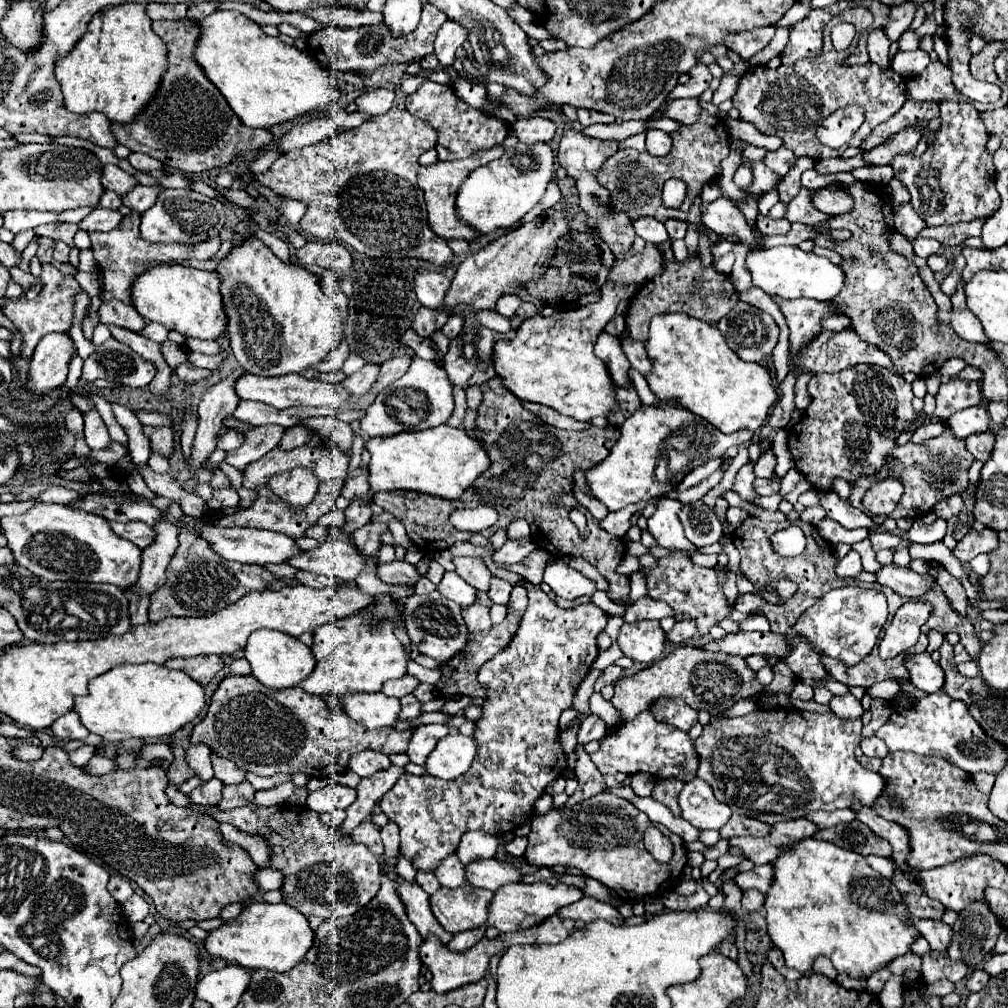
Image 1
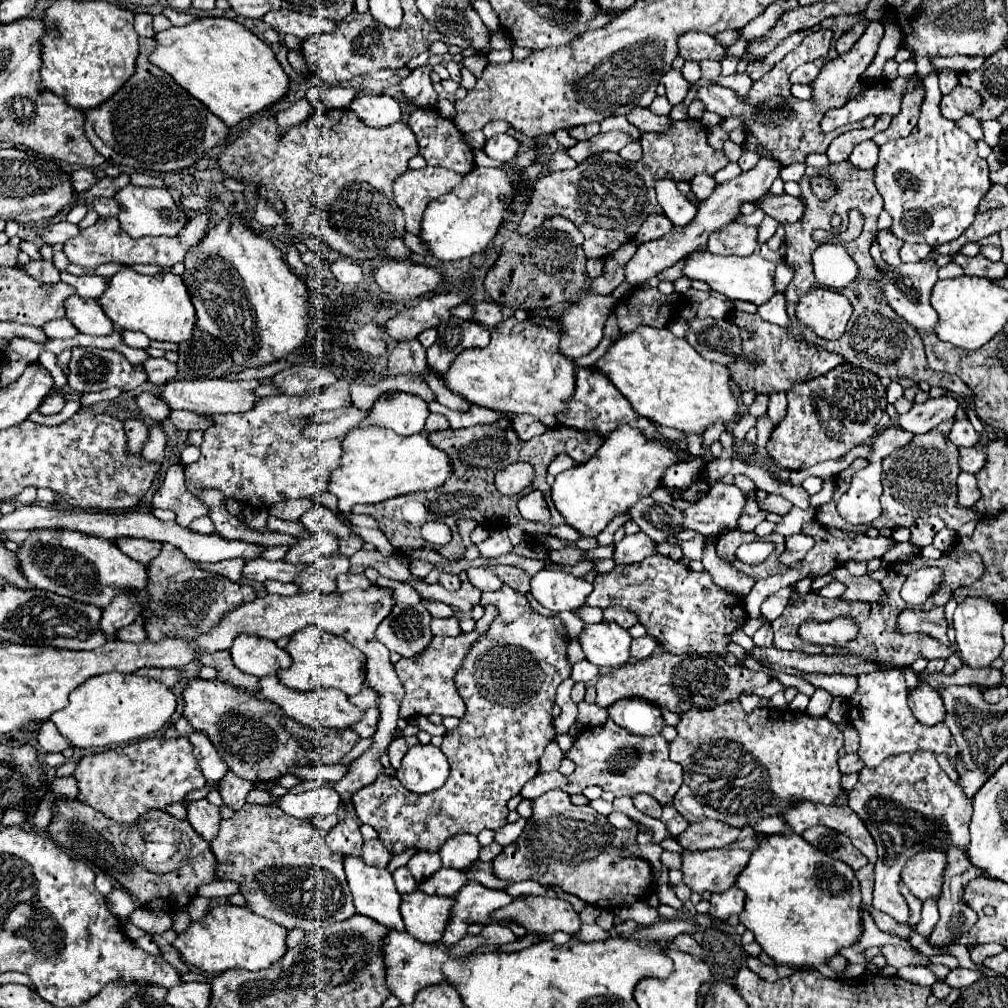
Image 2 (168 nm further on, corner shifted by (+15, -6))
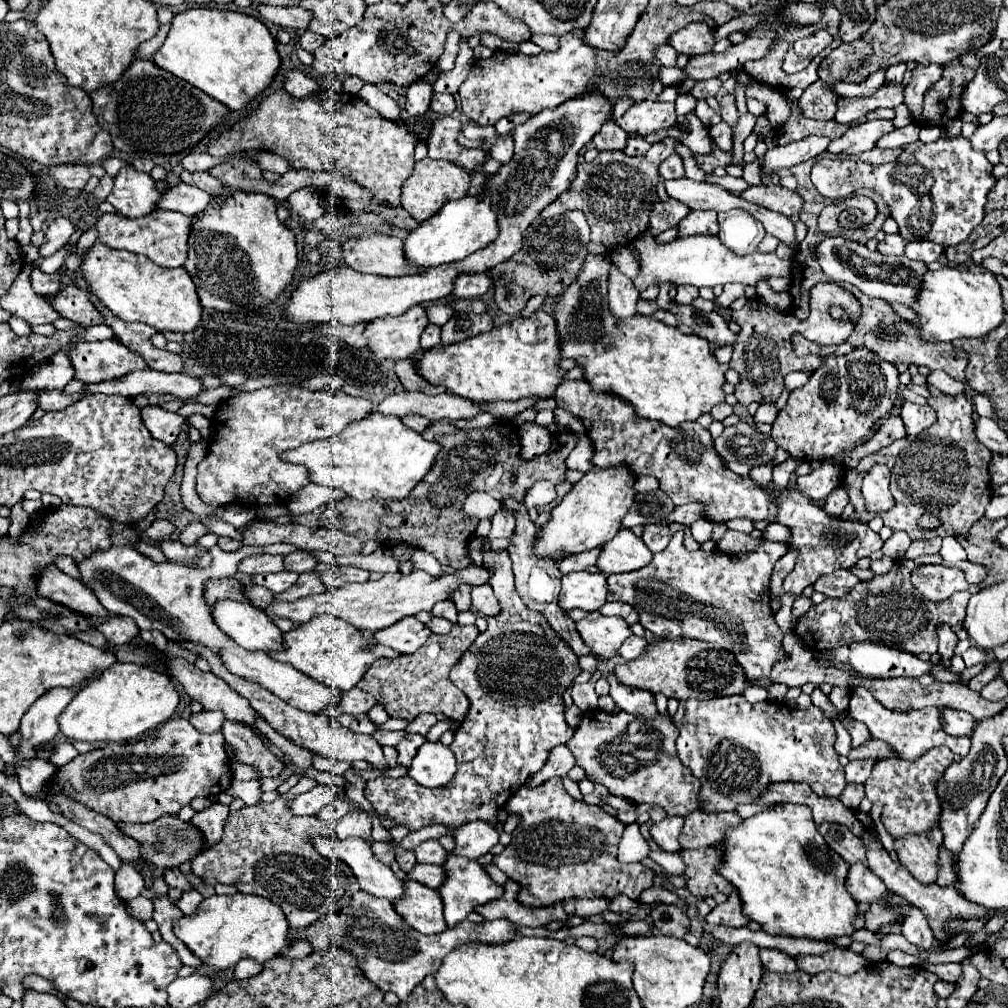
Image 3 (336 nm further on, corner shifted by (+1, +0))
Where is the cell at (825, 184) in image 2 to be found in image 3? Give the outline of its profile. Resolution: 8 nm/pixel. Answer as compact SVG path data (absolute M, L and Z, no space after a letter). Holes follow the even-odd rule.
M945 127L933 143L915 141L905 145L893 163L867 165L861 161L851 163L851 159L821 159L813 165L811 181L831 201L844 200L863 187L875 189L891 207L891 217L899 223L899 233L907 241L929 239L943 247L959 245L983 221L987 193L997 183L987 153L973 149L963 135L947 137Z

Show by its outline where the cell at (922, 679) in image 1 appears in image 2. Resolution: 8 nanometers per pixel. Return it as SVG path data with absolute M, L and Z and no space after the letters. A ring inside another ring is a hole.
M919 683L917 689L909 693L909 707L915 719L919 719L923 725L933 727L945 721L945 707L941 695L927 687L925 683Z

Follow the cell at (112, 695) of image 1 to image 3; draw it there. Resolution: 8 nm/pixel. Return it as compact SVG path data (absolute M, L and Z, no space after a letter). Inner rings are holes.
M115 663L113 667L105 669L99 679L91 681L87 687L83 687L71 703L65 707L65 711L59 715L59 727L61 733L71 741L131 741L137 739L141 733L159 727L161 723L169 721L179 705L179 693L173 685L171 677L165 673L151 671L147 667L139 667L133 663Z

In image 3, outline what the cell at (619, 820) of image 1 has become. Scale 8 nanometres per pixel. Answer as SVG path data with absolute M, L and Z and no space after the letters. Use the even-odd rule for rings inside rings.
M553 777L539 787L523 787L511 801L507 801L505 809L509 813L519 813L521 823L513 831L513 841L505 847L501 855L493 857L493 863L513 881L521 885L519 901L531 907L547 907L551 903L565 901L569 897L605 897L613 899L617 895L627 895L631 899L639 899L639 895L655 883L655 871L645 867L643 863L623 865L617 861L617 843L625 831L625 823L617 817L609 815L599 805L589 805L585 801L573 799L563 787L561 777Z

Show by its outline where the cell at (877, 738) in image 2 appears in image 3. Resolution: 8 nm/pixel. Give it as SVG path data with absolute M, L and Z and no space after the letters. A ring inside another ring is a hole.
M861 685L851 689L849 715L857 721L863 721L869 727L871 737L883 739L885 743L889 743L891 749L895 751L895 755L901 759L907 759L907 761L915 761L917 757L921 757L927 749L931 749L935 745L945 745L953 753L959 753L959 755L965 755L969 751L969 745L971 745L969 737L955 737L955 735L949 735L943 731L941 721L939 721L939 709L935 709L935 707L909 709L909 711L887 709L885 705L875 701L875 697L871 695L869 689L865 689Z

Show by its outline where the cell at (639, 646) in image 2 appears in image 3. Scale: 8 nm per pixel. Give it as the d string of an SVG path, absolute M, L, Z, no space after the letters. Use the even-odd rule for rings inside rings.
M631 635L623 645L621 645L621 649L619 649L619 655L623 657L623 659L637 659L637 657L641 657L645 651L647 651L647 647L649 647L649 641L645 639L645 637L637 637L637 635Z

